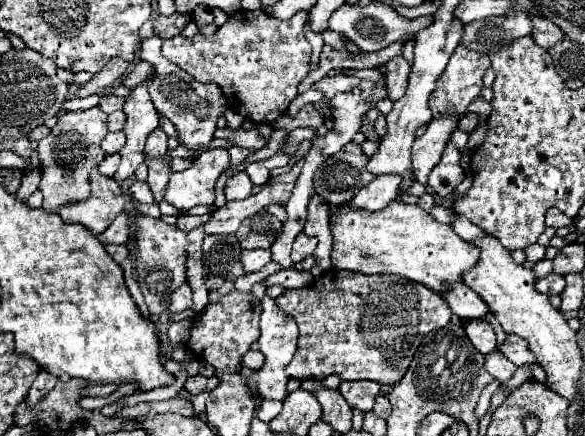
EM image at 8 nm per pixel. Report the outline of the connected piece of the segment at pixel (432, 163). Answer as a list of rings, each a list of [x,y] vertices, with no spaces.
[[[444,113],[428,123],[428,131],[418,137],[412,145],[412,167],[416,173],[416,181],[426,185],[430,171],[440,163],[440,157],[450,141],[450,135],[458,129],[460,123],[458,113]]]

